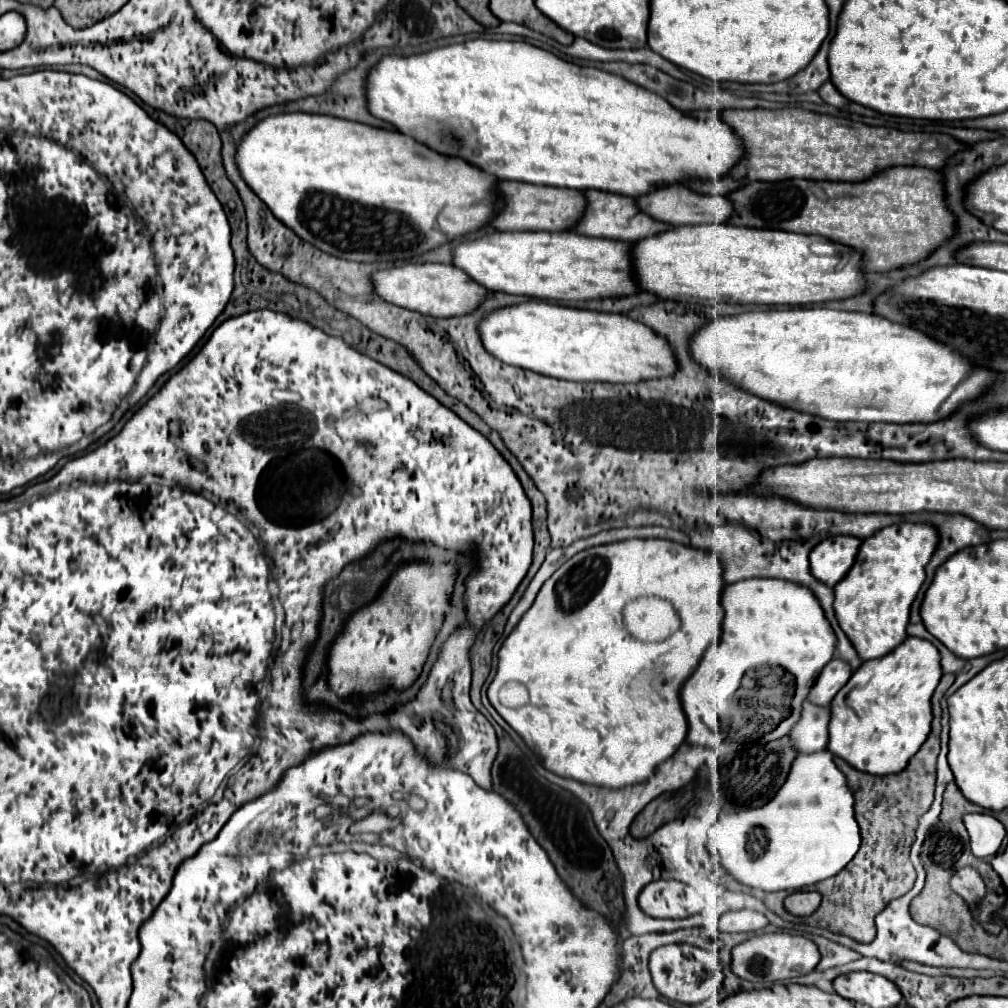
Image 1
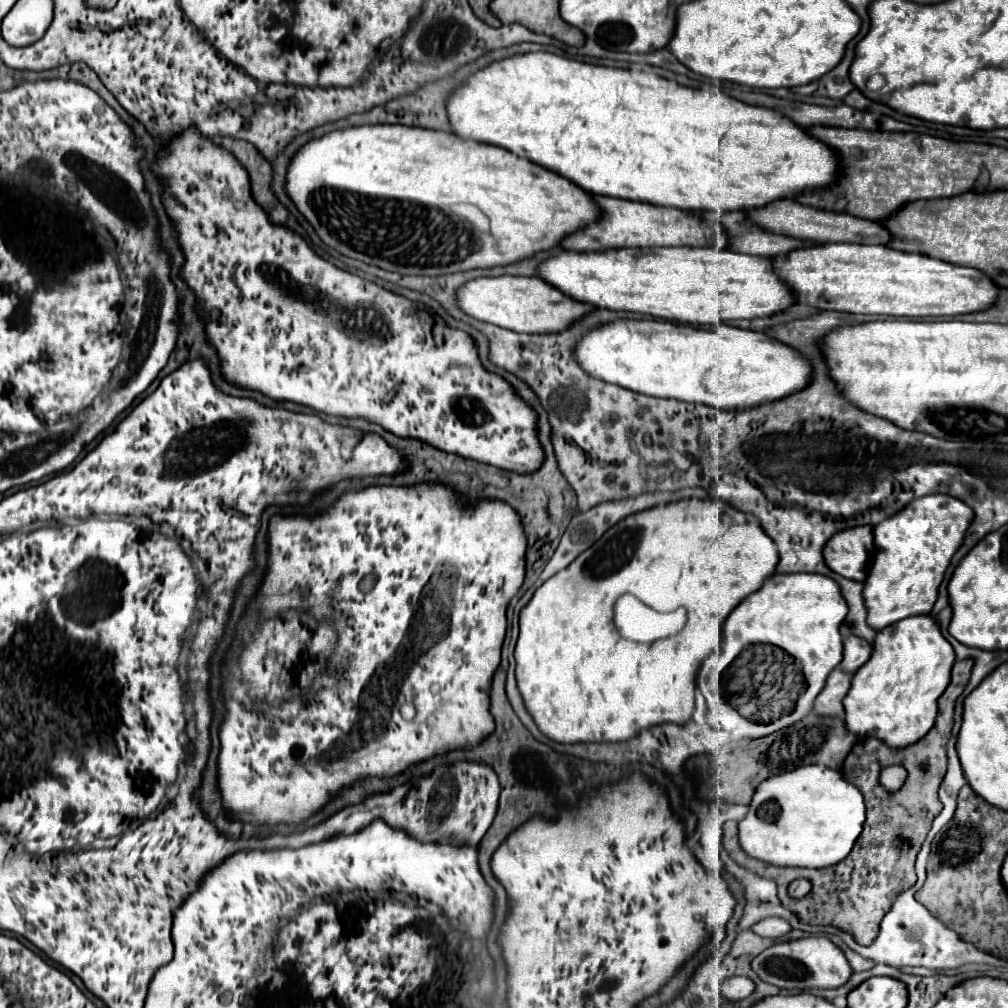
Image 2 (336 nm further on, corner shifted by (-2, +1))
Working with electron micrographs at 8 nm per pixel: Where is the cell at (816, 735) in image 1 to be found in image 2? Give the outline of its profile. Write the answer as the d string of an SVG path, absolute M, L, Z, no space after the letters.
M836 667L828 675L824 689L818 693L812 713L820 715L820 717L842 717L844 715L842 699L850 689L850 679L852 679L850 673L844 673L842 669Z

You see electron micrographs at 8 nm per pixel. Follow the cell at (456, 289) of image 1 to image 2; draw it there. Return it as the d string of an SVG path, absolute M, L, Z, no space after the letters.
M502 275L502 277L478 277L466 281L456 291L456 305L470 317L486 321L516 333L554 333L566 329L572 321L588 313L592 307L566 299L560 291L546 287L542 279Z

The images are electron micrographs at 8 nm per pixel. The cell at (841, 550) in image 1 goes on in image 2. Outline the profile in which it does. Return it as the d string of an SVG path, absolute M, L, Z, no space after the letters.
M852 527L838 531L824 547L826 565L852 581L864 581L874 555L872 527Z

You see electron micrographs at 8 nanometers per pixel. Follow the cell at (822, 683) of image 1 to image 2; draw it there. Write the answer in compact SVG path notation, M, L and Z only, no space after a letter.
M858 637L844 639L844 659L840 663L840 669L844 673L856 673L870 659L870 653L872 645L868 645L864 639Z

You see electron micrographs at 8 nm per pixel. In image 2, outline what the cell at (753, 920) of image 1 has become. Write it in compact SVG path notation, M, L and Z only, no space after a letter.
M766 917L758 923L754 923L750 927L754 933L758 933L760 937L772 937L772 939L778 939L782 935L786 935L790 931L790 923L786 919L780 919L780 917Z

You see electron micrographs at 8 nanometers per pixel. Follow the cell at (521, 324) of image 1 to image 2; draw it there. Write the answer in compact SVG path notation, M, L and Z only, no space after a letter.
M616 319L598 327L592 327L580 335L574 345L576 363L594 379L620 385L624 389L646 393L652 397L674 397L680 401L704 403L718 409L754 407L786 397L792 391L802 389L808 383L808 363L788 345L768 337L766 333L720 325L714 329L696 329L690 325L678 325L670 321L654 319Z

